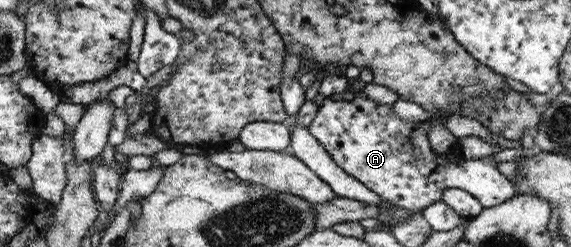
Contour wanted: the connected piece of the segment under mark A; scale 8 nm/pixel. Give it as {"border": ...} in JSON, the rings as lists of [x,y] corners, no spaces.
{"border":[[[363,91],[355,94],[352,101],[332,101],[328,98],[319,106],[316,117],[307,127],[310,133],[324,146],[332,159],[348,175],[362,182],[383,200],[409,211],[420,211],[438,201],[442,201],[444,189],[462,189],[471,193],[483,208],[506,203],[516,196],[514,184],[498,170],[498,161],[493,155],[480,158],[466,158],[457,149],[439,155],[432,150],[428,134],[420,128],[420,123],[401,119],[392,105],[376,103]]]}

